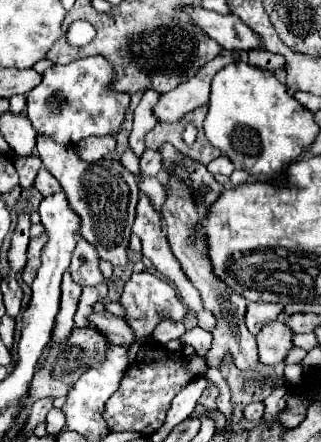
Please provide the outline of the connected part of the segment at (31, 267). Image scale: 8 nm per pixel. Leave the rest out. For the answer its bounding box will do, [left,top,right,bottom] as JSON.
[21,235,41,285]

